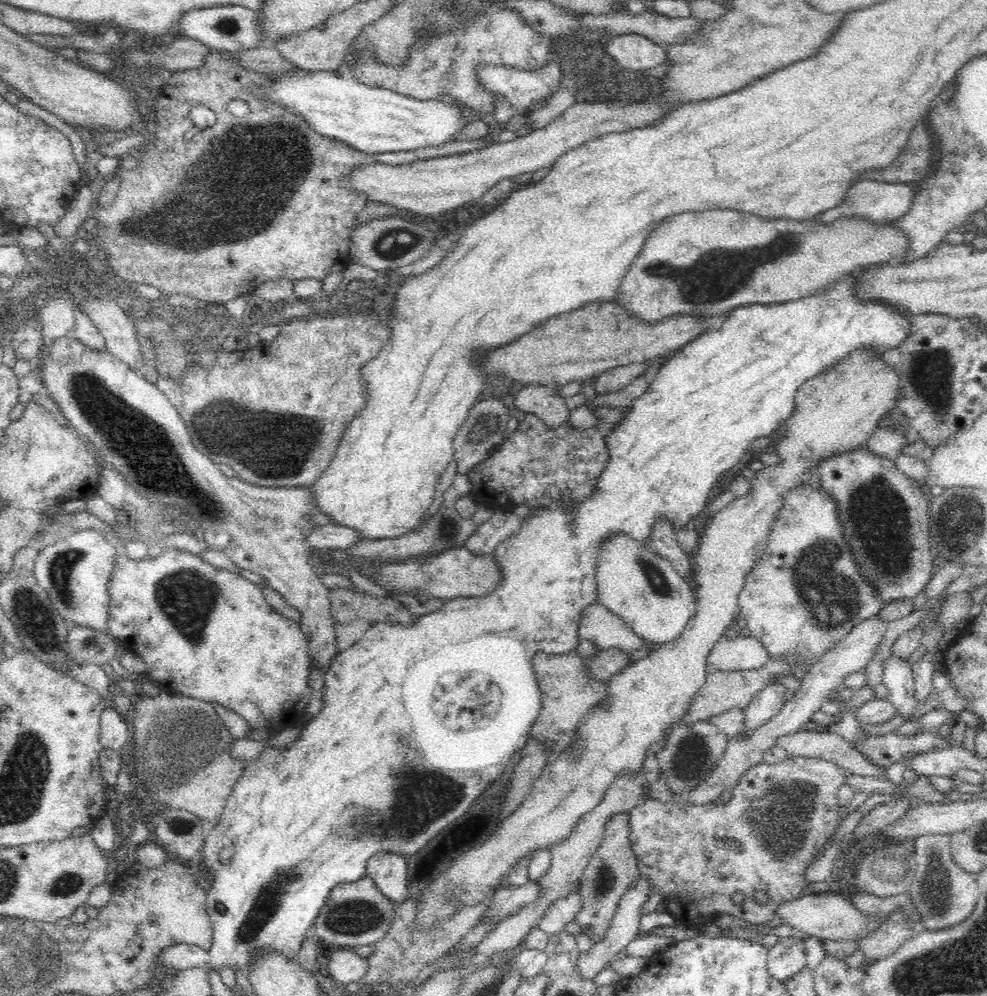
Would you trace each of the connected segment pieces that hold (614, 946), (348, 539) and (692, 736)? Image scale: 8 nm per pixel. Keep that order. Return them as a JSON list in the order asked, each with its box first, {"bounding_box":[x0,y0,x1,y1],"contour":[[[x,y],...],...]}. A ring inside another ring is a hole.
[{"bounding_box":[576,878,654,980],"contour":[[[638,878],[634,888],[628,889],[620,899],[616,914],[606,936],[600,942],[593,943],[589,951],[579,953],[576,969],[580,969],[584,979],[592,980],[599,972],[604,970],[607,962],[616,959],[618,952],[625,950],[630,942],[637,939],[638,930],[640,930],[640,920],[642,920],[642,908],[646,904],[646,900],[651,897],[650,889],[652,888],[654,887],[646,878]]]},{"bounding_box":[308,524,368,550],"contour":[[[326,524],[316,526],[308,536],[308,546],[314,549],[330,548],[348,550],[354,544],[367,540],[368,538],[362,537],[354,528],[345,527],[338,524]]]},{"bounding_box":[655,720,729,796],"contour":[[[707,720],[694,722],[694,724],[678,722],[676,728],[670,732],[664,748],[655,756],[657,766],[661,770],[661,781],[667,784],[673,794],[685,796],[712,774],[712,768],[716,766],[716,762],[720,760],[720,756],[724,756],[729,740],[725,732]]]}]

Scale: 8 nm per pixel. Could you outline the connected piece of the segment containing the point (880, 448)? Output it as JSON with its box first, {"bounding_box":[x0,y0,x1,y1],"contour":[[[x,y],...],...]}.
{"bounding_box":[868,421,907,461],"contour":[[[880,421],[879,426],[868,438],[868,449],[876,455],[881,455],[894,461],[900,455],[900,450],[907,444],[905,439],[906,431],[907,429],[903,424],[900,424],[900,428],[896,426],[896,430],[889,430]]]}

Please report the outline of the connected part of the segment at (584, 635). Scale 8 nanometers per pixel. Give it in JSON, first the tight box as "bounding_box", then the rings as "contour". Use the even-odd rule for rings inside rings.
{"bounding_box":[579,604,644,655],"contour":[[[596,604],[582,612],[579,621],[579,639],[592,642],[598,651],[617,649],[626,655],[632,655],[644,645],[618,615],[610,609]]]}

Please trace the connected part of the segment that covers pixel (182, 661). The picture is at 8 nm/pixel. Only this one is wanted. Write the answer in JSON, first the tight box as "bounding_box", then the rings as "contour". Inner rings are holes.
{"bounding_box":[107,549,312,732],"contour":[[[165,549],[156,557],[146,556],[140,560],[131,559],[126,555],[126,552],[121,551],[115,556],[115,565],[107,586],[110,587],[108,632],[112,633],[112,636],[120,641],[126,650],[134,652],[144,662],[144,675],[157,683],[163,692],[222,705],[239,714],[252,729],[266,728],[269,731],[280,732],[285,727],[296,726],[300,722],[300,718],[305,716],[304,709],[307,708],[308,702],[312,698],[312,689],[308,683],[308,676],[310,676],[312,670],[308,639],[302,633],[300,624],[296,620],[284,618],[266,602],[260,586],[256,583],[234,574],[232,570],[216,568],[212,564],[204,562],[198,554],[185,550]]]}

